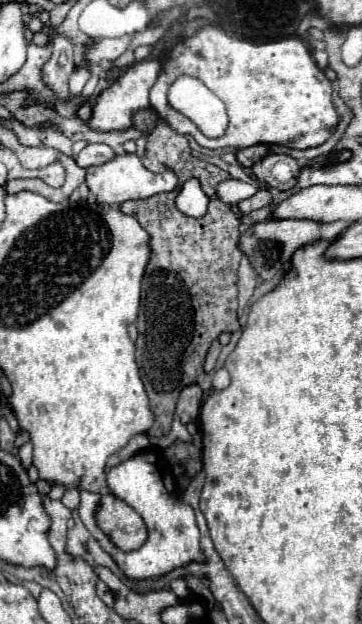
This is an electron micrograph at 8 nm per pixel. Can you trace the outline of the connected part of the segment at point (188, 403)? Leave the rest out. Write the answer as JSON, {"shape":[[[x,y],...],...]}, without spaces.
{"shape":[[[191,384],[181,392],[179,402],[177,402],[177,416],[181,418],[183,424],[197,422],[201,400],[203,400],[203,392],[197,384]]]}

